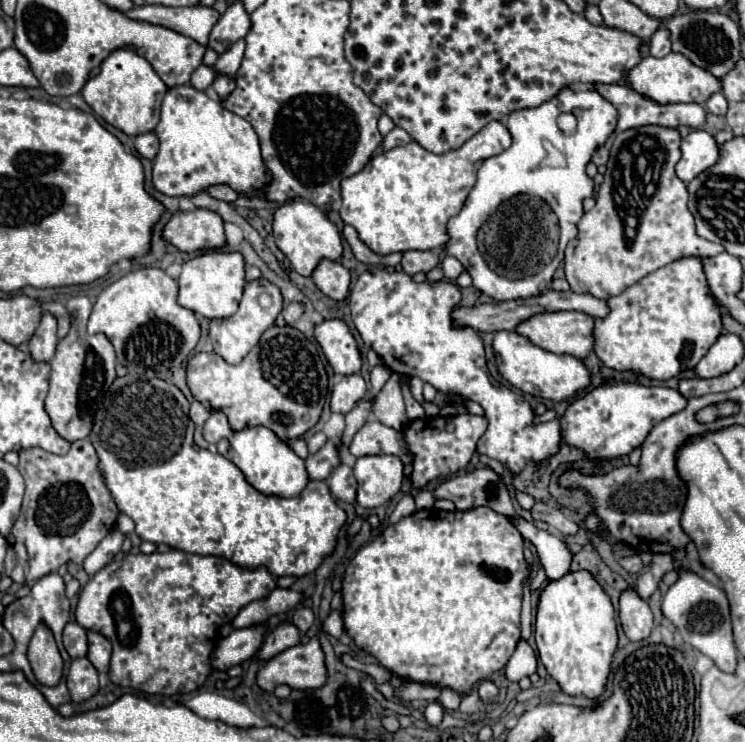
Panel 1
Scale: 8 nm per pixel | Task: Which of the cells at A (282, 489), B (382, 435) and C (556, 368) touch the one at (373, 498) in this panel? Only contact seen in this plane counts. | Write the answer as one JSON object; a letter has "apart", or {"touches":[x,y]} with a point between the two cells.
{"A":"apart","B":{"touches":[388,454]},"C":"apart"}

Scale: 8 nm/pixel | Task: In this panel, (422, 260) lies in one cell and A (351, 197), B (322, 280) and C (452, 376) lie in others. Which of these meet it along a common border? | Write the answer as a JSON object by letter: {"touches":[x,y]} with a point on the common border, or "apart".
{"A":{"touches":[422,249]},"B":"apart","C":{"touches":[405,272]}}

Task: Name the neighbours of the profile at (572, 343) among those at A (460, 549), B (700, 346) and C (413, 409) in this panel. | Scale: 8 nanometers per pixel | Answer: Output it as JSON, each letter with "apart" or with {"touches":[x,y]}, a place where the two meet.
{"A":"apart","B":{"touches":[591,334]},"C":"apart"}

